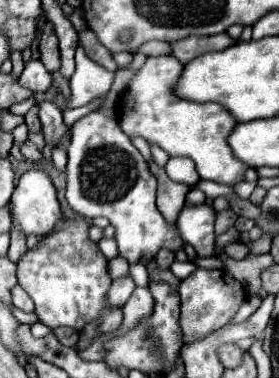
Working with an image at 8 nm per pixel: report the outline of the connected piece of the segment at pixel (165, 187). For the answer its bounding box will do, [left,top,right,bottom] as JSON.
[148,159,188,223]

